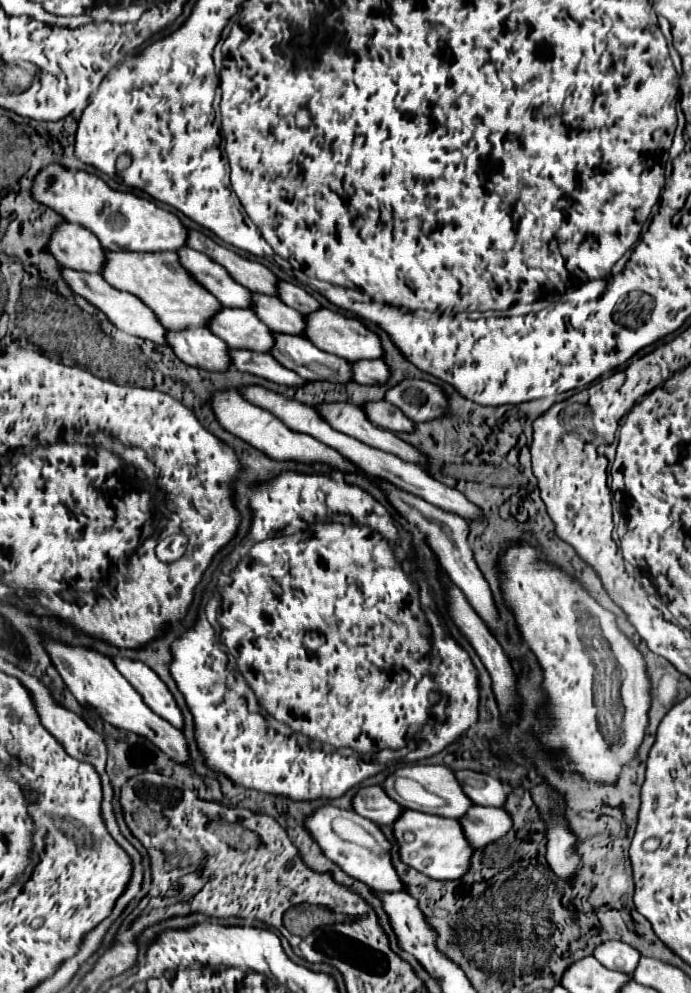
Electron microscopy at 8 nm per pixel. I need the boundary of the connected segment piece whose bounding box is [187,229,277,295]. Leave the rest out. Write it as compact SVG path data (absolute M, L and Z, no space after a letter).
M189 229L187 233L187 245L199 253L205 253L215 263L223 265L239 285L265 295L277 295L277 277L261 263L249 261L245 257L239 257L237 253L217 245L213 239L203 235L201 231Z

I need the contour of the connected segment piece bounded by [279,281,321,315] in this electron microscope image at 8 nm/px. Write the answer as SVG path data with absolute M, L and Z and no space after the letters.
M279 281L279 299L303 315L309 315L321 307L317 299L311 297L303 287L289 281Z

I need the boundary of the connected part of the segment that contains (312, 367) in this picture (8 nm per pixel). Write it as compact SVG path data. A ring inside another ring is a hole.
M275 333L275 349L271 355L281 361L283 367L299 373L307 381L331 381L347 383L351 381L351 363L317 349L305 337L291 337L287 333Z

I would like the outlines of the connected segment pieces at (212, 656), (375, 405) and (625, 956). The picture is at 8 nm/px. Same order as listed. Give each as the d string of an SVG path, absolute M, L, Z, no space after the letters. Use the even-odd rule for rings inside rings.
M199 611L197 625L189 629L171 649L171 675L195 717L199 750L207 757L211 767L219 769L235 783L265 793L287 795L295 801L313 801L321 797L335 799L381 769L375 761L343 757L343 753L325 751L323 745L317 745L319 749L299 745L295 735L281 735L275 727L269 725L269 721L263 721L259 713L249 711L247 699L237 691L231 673L227 673L223 645L219 645L219 635L209 625L204 612Z
M371 401L371 403L363 405L361 409L367 413L367 419L373 425L379 425L381 429L401 433L401 431L413 431L413 427L415 427L415 423L411 419L403 417L403 413L387 401Z
M605 941L599 947L595 947L593 955L603 967L621 973L633 973L641 957L639 951L635 951L631 945L623 941Z

